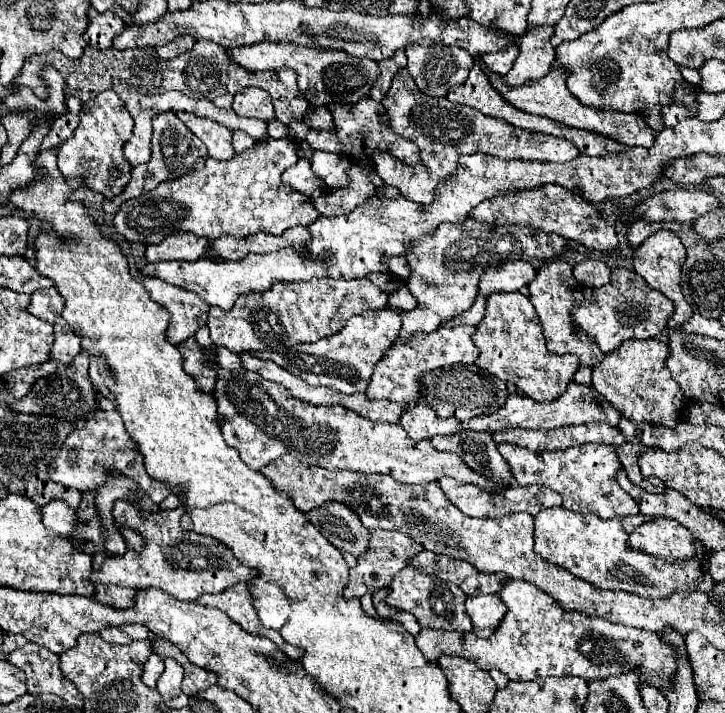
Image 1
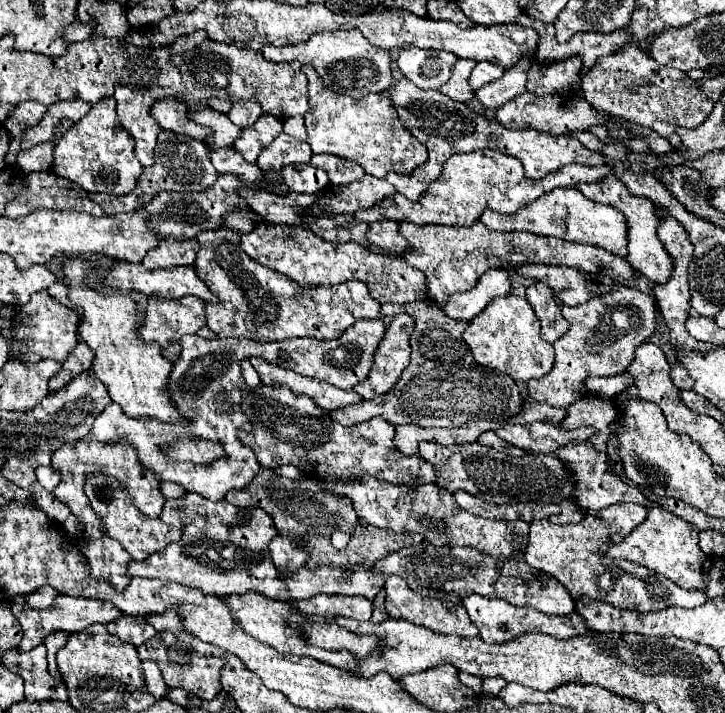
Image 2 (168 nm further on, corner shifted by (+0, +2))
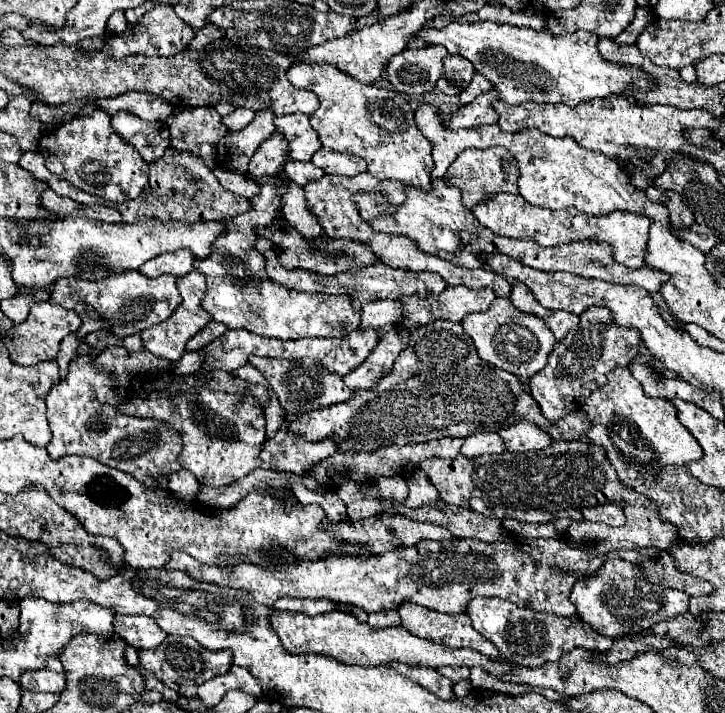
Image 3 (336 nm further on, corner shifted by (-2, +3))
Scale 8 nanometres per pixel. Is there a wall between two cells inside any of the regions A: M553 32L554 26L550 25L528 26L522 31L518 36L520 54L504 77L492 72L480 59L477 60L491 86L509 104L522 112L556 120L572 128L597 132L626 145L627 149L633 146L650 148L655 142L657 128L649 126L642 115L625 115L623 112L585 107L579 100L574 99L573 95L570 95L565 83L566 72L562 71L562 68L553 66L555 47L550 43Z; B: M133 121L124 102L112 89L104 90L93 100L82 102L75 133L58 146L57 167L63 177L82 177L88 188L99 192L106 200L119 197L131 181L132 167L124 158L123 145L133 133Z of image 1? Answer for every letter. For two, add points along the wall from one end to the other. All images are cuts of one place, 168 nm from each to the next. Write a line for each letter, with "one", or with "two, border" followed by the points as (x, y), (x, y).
A: two, border (553, 66), (540, 78), (518, 85), (507, 83), (503, 79), (504, 77)
B: one

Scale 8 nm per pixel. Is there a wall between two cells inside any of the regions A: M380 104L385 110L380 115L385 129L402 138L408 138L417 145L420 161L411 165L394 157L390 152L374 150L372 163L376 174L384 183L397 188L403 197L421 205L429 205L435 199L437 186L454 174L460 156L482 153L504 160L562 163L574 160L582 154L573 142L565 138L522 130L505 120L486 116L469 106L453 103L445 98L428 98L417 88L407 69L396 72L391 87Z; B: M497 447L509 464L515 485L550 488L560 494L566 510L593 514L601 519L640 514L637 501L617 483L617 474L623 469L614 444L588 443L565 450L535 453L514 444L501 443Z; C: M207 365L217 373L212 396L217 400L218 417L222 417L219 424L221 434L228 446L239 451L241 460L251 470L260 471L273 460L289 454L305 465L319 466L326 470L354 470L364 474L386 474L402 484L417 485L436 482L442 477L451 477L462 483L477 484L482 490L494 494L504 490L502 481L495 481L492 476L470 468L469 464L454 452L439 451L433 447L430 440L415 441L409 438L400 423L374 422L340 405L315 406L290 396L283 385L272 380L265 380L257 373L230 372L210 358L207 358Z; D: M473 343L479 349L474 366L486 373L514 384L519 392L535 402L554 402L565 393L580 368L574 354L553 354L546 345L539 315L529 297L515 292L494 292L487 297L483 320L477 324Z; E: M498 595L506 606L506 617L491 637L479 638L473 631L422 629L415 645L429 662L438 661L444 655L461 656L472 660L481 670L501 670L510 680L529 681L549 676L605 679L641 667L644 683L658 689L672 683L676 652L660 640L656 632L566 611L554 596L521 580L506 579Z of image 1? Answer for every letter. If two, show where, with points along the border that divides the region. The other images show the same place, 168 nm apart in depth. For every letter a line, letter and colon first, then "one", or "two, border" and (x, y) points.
A: one
B: one
C: one
D: one
E: one

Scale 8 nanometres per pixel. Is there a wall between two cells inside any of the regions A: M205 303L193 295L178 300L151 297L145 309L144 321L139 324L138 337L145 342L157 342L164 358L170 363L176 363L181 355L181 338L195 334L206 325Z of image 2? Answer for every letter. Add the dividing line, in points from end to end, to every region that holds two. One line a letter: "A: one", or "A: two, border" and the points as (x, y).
A: one

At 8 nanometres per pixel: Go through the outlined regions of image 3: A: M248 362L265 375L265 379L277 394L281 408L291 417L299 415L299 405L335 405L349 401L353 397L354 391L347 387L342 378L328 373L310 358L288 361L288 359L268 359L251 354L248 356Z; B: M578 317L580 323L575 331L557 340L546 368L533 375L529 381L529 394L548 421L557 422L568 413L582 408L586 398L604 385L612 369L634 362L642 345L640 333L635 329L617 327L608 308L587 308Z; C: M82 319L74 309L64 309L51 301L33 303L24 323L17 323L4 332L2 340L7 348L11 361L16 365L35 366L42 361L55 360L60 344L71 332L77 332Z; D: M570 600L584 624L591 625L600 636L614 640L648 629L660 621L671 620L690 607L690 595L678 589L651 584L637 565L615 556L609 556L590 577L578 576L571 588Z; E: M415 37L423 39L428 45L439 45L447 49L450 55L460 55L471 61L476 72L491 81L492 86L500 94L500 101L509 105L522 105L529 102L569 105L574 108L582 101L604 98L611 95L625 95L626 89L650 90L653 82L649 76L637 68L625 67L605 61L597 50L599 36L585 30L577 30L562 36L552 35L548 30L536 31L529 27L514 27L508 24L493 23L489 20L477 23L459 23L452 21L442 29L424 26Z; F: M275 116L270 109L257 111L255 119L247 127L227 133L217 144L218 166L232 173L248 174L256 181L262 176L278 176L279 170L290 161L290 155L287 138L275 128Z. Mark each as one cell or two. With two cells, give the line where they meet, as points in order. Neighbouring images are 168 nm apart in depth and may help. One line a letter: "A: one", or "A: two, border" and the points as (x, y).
A: one
B: one
C: one
D: one
E: one
F: two, border (276, 132), (273, 132), (253, 152), (248, 163), (248, 173)

